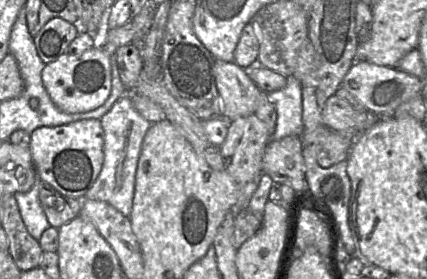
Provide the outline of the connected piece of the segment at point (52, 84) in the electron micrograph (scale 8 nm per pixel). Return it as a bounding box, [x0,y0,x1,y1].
[42,47,111,113]

